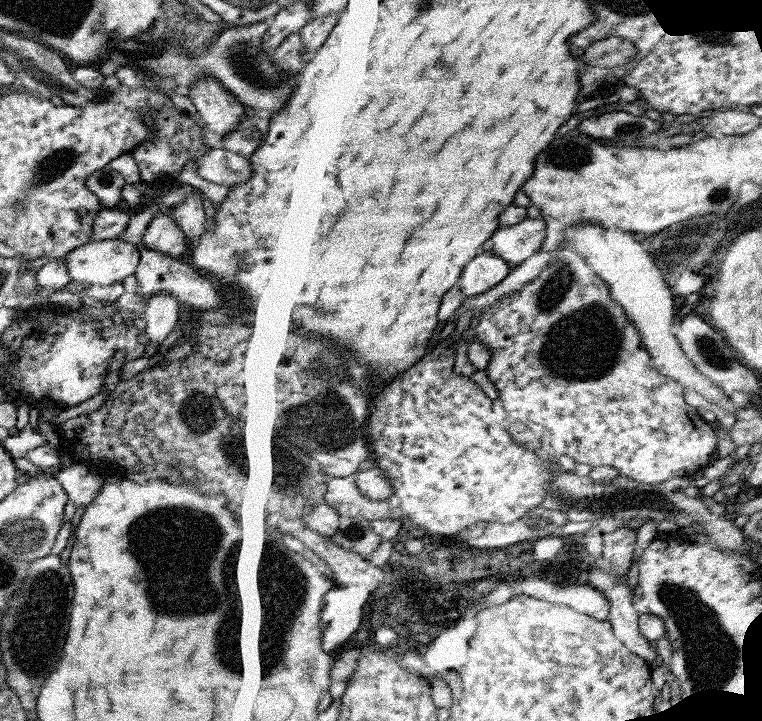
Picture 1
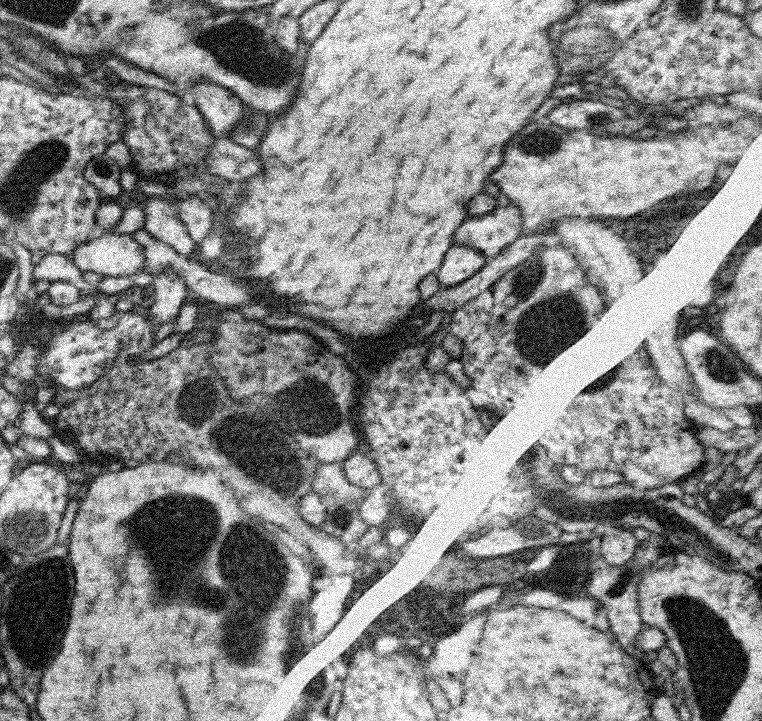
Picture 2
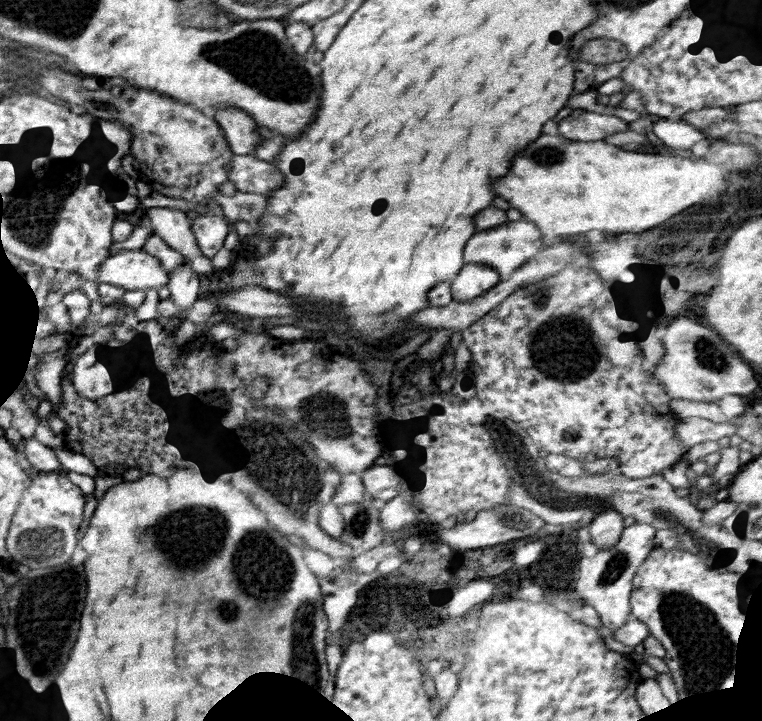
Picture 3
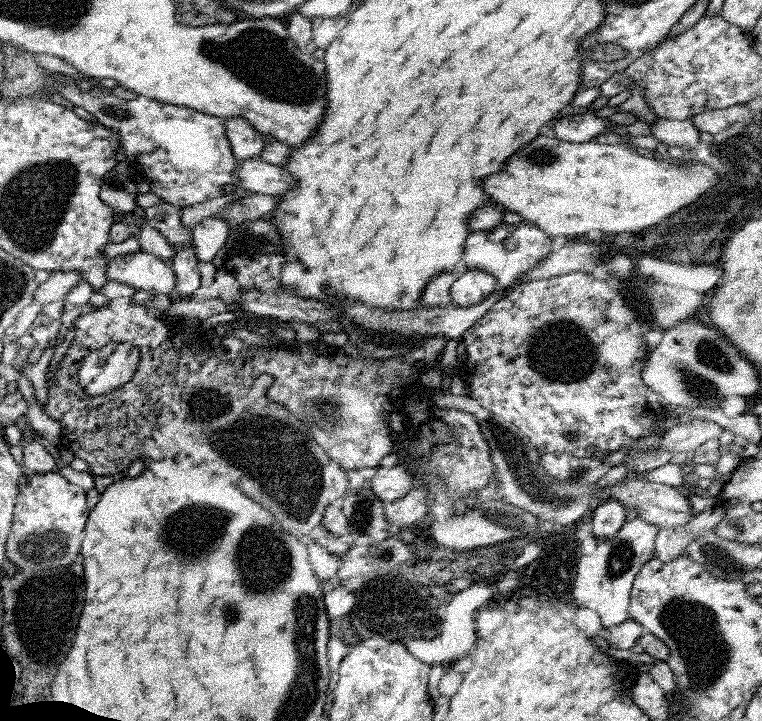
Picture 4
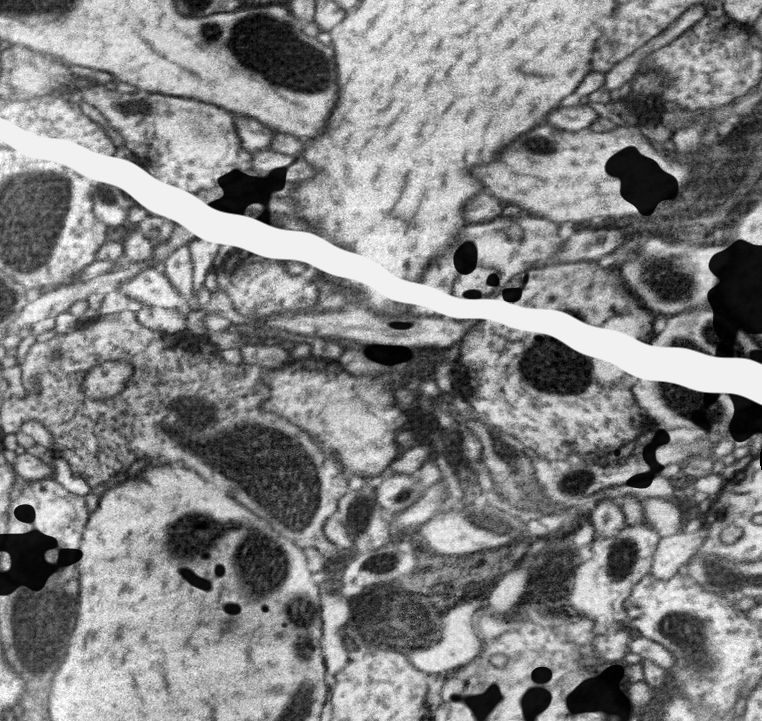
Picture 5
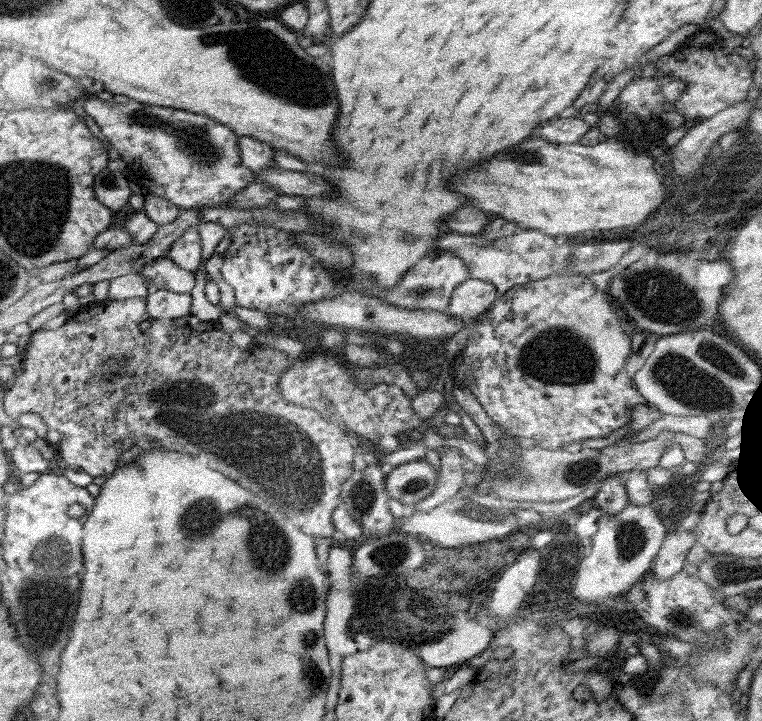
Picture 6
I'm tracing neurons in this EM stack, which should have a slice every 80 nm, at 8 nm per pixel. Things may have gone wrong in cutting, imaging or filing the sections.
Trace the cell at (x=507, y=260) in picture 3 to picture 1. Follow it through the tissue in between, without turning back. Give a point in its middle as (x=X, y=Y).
(x=516, y=244)

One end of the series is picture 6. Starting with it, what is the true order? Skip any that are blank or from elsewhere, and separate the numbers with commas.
6, 5, 4, 3, 2, 1

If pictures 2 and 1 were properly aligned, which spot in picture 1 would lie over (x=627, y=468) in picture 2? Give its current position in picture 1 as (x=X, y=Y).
(x=629, y=460)

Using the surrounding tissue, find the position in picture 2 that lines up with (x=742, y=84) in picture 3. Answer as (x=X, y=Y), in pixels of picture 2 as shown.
(x=731, y=75)

